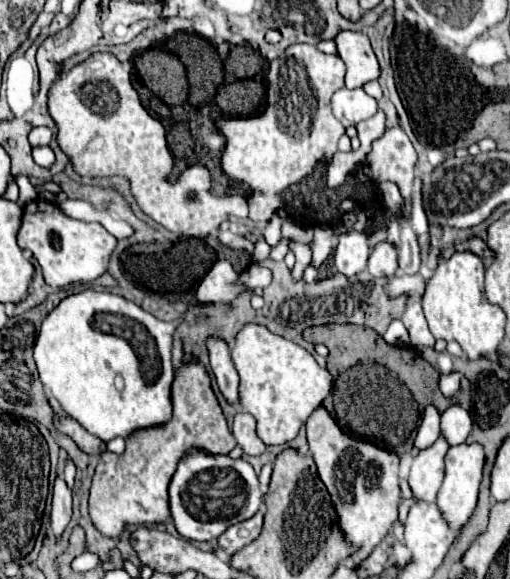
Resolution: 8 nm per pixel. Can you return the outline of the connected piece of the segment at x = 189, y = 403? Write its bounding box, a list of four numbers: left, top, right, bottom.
[89,364,237,540]

